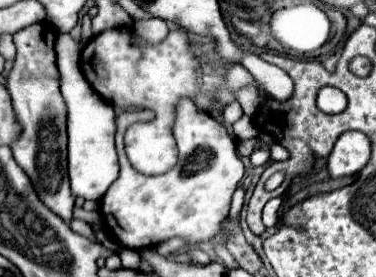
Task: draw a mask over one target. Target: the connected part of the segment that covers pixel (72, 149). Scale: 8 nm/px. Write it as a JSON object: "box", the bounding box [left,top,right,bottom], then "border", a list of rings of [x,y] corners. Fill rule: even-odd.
{"box":[56,34,118,200],"border":[[[60,34],[56,40],[56,56],[58,56],[58,70],[62,74],[62,96],[68,106],[68,176],[70,176],[70,188],[74,196],[82,196],[84,200],[100,200],[108,186],[118,178],[118,156],[114,150],[114,134],[116,134],[116,112],[110,102],[104,102],[100,94],[88,86],[88,80],[84,78],[80,70],[80,52],[82,46],[78,40],[74,40],[70,34]]]}

